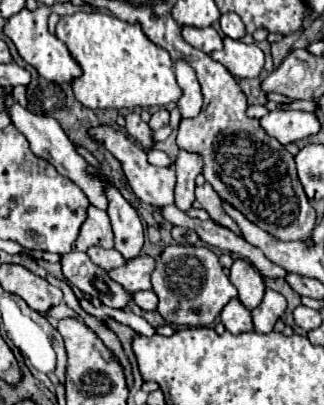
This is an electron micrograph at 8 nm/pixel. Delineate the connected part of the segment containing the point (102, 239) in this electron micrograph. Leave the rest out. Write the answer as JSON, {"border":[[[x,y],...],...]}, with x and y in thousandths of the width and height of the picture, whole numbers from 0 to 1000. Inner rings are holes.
{"border":[[[278,506],[272,536],[247,560],[247,580],[228,600],[228,615],[235,620],[272,620],[290,605],[340,615],[346,610],[346,565],[340,565],[333,526]]]}

